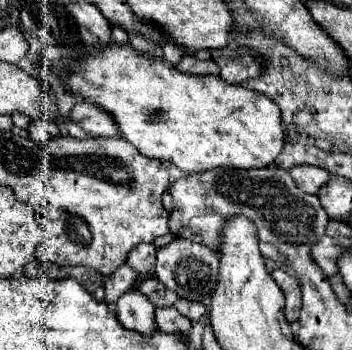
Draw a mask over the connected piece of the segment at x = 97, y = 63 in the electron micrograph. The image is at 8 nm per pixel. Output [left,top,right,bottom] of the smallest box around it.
[67,43,287,175]

